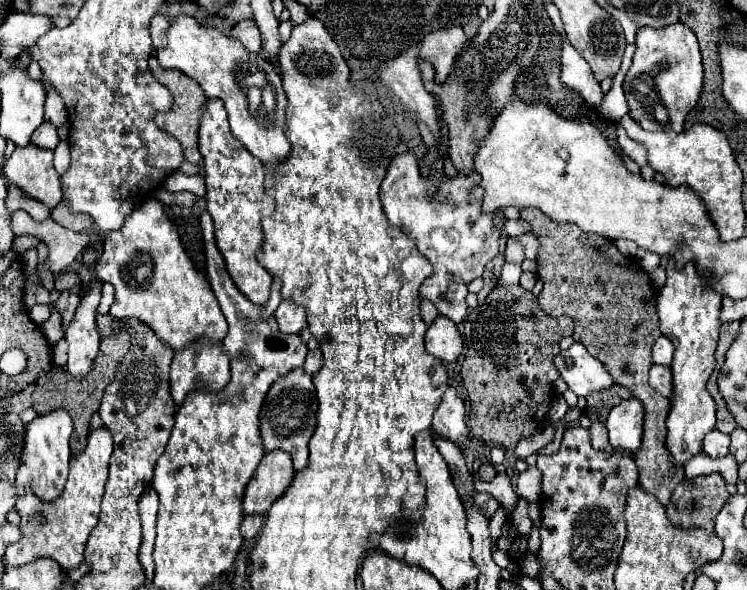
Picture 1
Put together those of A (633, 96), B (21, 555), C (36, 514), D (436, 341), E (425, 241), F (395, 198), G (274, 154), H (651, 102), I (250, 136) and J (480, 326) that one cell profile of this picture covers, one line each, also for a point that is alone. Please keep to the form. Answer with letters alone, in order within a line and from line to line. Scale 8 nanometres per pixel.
A H
B C
D
E F
G I
J

